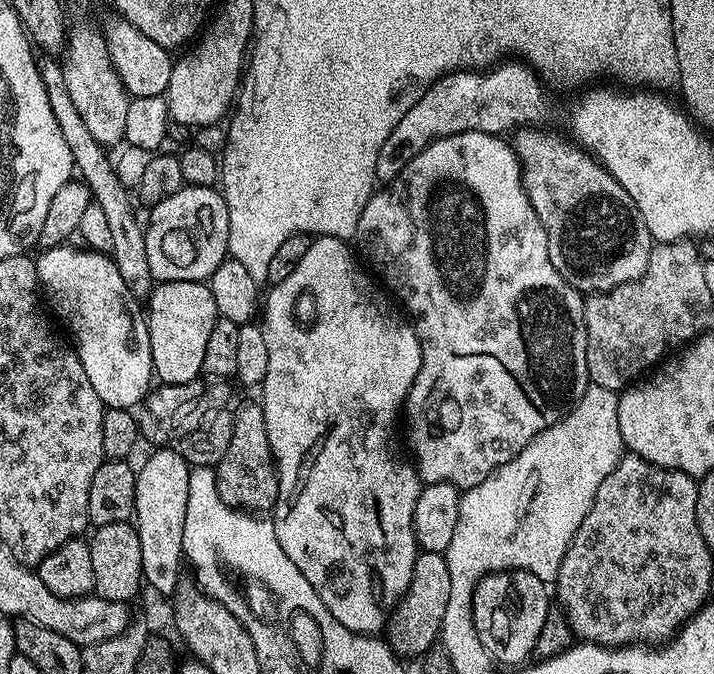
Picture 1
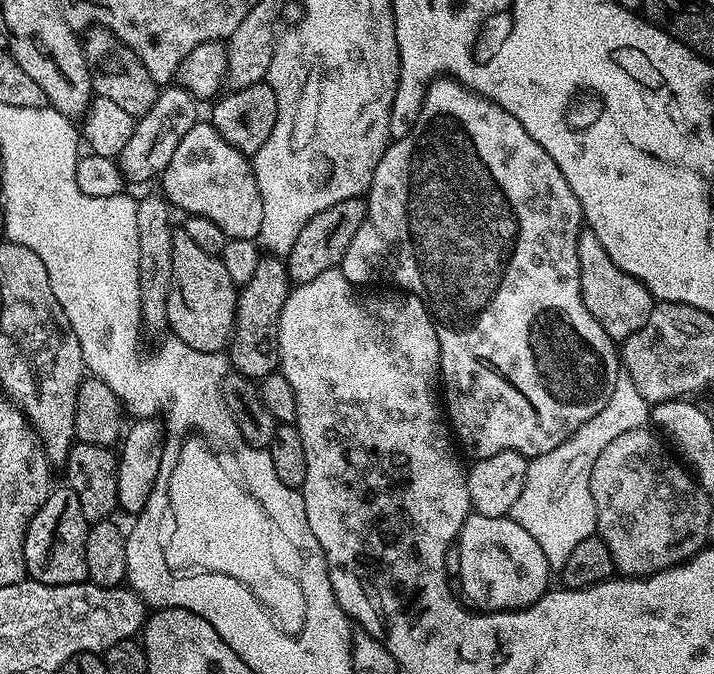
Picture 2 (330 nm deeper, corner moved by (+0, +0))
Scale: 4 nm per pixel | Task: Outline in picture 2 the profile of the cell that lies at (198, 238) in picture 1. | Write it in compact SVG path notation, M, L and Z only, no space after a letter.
M198 122L188 131L186 138L178 142L178 150L174 150L170 166L166 166L162 183L162 195L173 209L181 208L181 213L189 216L210 218L210 222L214 222L214 226L218 226L218 230L222 230L229 240L256 240L259 237L264 211L262 194L258 194L258 182L252 173L251 159L243 152L234 150L234 146L230 146L230 142L226 142L226 138L222 138L222 134L218 134L218 130L210 122Z

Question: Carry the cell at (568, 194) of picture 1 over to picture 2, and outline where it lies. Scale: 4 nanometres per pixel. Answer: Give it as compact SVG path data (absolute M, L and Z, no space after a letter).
M581 231L578 238L578 270L580 271L580 285L582 286L582 302L586 302L586 310L594 314L594 322L606 330L606 334L614 342L623 342L630 338L642 326L646 326L646 318L650 318L654 307L654 297L650 290L638 278L618 270L614 266L610 254L602 250L602 242L593 232Z

